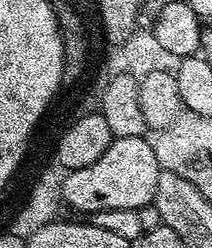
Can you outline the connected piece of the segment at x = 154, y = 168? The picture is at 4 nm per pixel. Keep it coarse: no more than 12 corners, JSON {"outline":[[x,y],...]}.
{"outline":[[116,137],[97,163],[62,178],[81,215],[154,202],[147,137]]}

